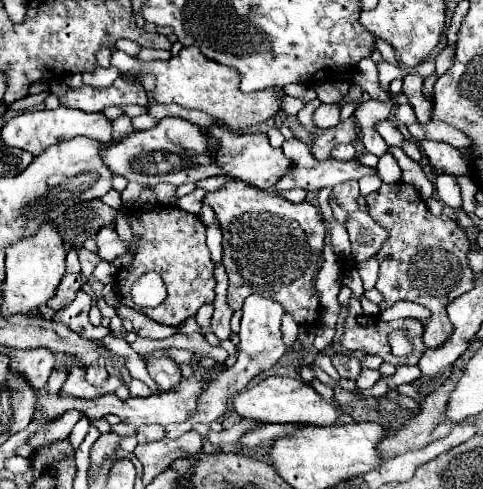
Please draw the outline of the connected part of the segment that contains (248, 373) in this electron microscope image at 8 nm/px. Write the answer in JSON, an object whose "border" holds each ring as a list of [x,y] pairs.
{"border":[[[249,296],[243,304],[243,318],[241,318],[241,342],[237,346],[237,362],[227,368],[213,384],[209,382],[205,392],[199,396],[197,400],[197,408],[195,412],[185,420],[182,424],[173,423],[165,428],[167,438],[179,438],[181,434],[185,434],[192,430],[195,422],[205,422],[211,424],[213,420],[219,420],[223,416],[223,412],[227,410],[227,400],[241,392],[255,376],[259,376],[261,372],[273,368],[287,352],[287,346],[283,342],[283,334],[281,334],[281,316],[283,316],[283,308],[279,304],[263,304],[263,296]]]}

